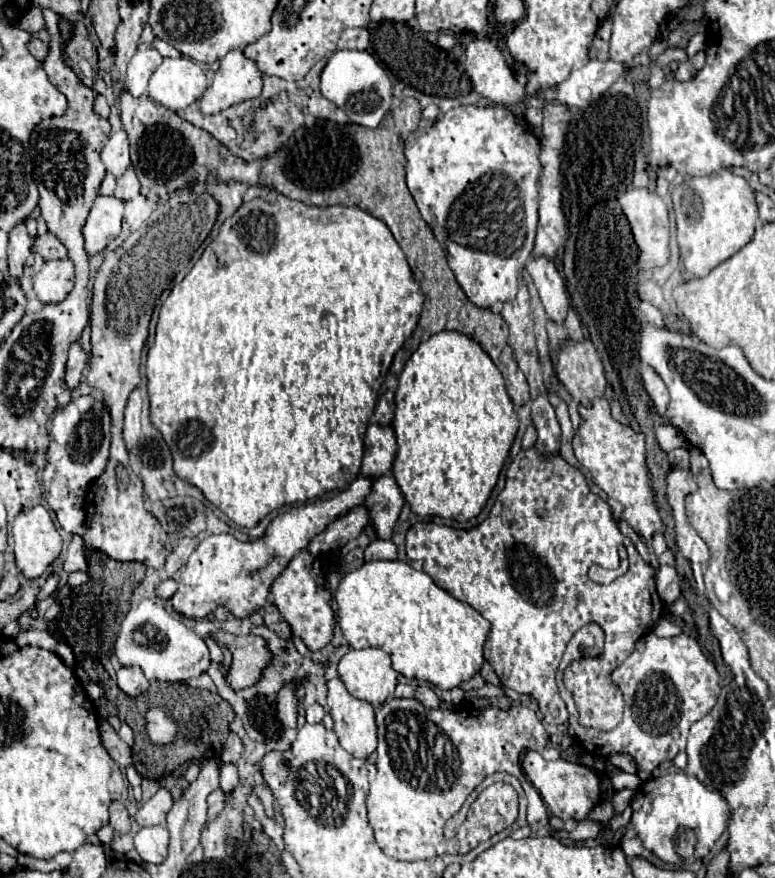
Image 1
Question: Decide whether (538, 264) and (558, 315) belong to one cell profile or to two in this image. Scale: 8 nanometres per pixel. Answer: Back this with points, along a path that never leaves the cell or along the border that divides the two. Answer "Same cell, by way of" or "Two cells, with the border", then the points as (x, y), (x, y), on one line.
Same cell, by way of (545, 284)

